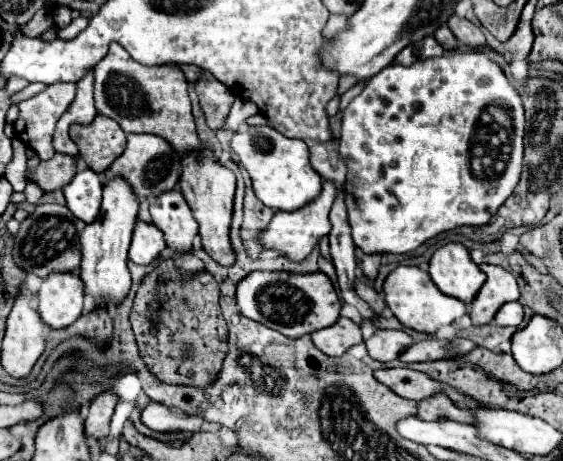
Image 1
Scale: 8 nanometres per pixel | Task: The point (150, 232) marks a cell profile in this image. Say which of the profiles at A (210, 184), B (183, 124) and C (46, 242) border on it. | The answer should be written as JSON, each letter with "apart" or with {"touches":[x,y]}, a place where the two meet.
{"A":"apart","B":"apart","C":"apart"}

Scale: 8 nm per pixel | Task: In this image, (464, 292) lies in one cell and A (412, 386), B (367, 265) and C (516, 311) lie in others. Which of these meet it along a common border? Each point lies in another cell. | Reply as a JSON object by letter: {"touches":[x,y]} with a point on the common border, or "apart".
{"A":"apart","B":"apart","C":"apart"}

